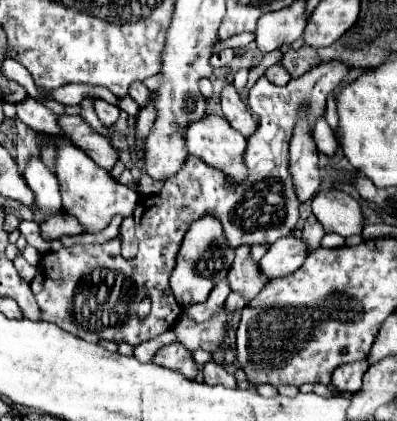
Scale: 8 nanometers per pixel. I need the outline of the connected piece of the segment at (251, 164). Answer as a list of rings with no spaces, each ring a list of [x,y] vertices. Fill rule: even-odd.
[[[326,61],[300,79],[290,79],[284,87],[276,87],[266,77],[260,77],[248,95],[248,107],[260,117],[260,125],[256,133],[248,137],[248,147],[244,151],[244,163],[248,167],[246,181],[232,187],[220,169],[190,155],[182,169],[164,181],[158,197],[140,197],[134,209],[140,243],[134,259],[121,257],[118,237],[104,244],[76,244],[60,251],[48,251],[40,259],[38,273],[30,285],[42,309],[42,319],[52,321],[90,343],[98,343],[98,339],[126,341],[130,345],[144,343],[172,329],[182,313],[170,293],[168,273],[172,271],[180,243],[194,221],[206,215],[216,217],[232,247],[272,245],[276,239],[288,237],[300,217],[300,199],[296,199],[294,193],[288,161],[288,143],[292,125],[296,123],[296,109],[300,107],[300,101],[312,101],[308,117],[314,125],[316,117],[324,113],[328,93],[334,91],[350,71],[352,69],[342,61]],[[136,285],[140,293],[148,293],[152,299],[152,311],[144,319],[138,319],[134,311],[134,301],[142,299],[136,297]]]

